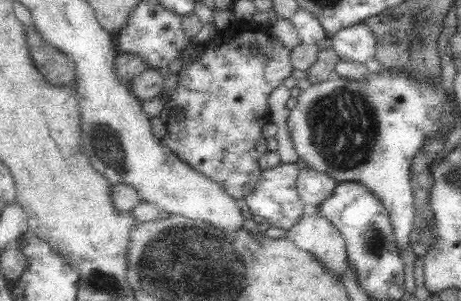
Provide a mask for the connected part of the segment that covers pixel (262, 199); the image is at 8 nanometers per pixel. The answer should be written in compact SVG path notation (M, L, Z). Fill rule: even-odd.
M280 163L261 172L255 189L244 197L255 220L265 220L271 227L282 228L287 233L300 221L309 209L302 202L297 191L296 179L300 166L300 163Z

